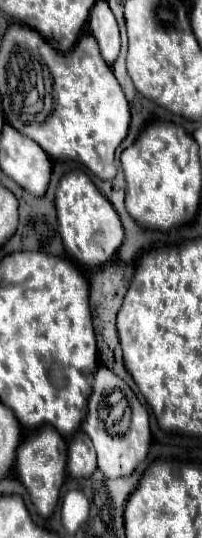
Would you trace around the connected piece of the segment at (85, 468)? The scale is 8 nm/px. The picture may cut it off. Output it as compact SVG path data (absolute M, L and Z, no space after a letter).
M78 431L68 445L68 473L74 479L90 477L96 471L96 451L90 437Z

